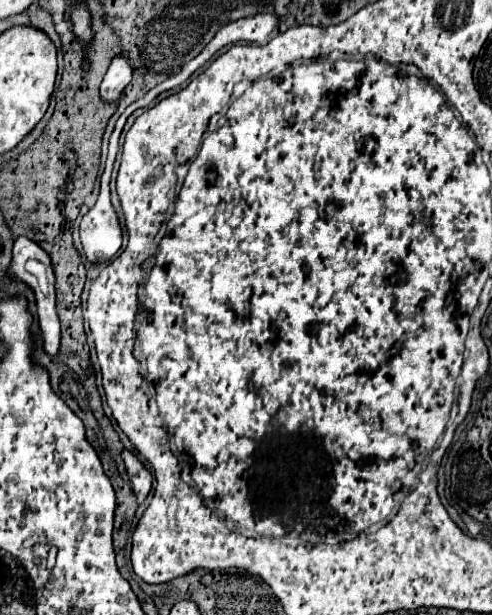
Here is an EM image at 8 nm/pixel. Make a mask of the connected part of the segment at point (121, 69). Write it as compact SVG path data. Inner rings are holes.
M115 57L101 83L101 99L107 103L115 103L121 91L129 85L129 81L131 81L131 65L123 57Z

